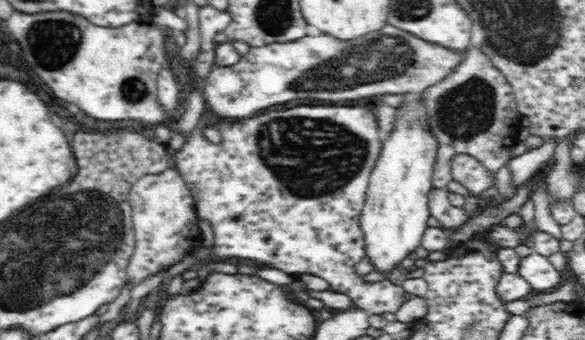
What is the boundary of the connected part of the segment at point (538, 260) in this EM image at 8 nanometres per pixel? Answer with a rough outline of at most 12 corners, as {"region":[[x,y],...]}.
{"region":[[544,255],[521,258],[519,271],[537,293],[567,278]]}

